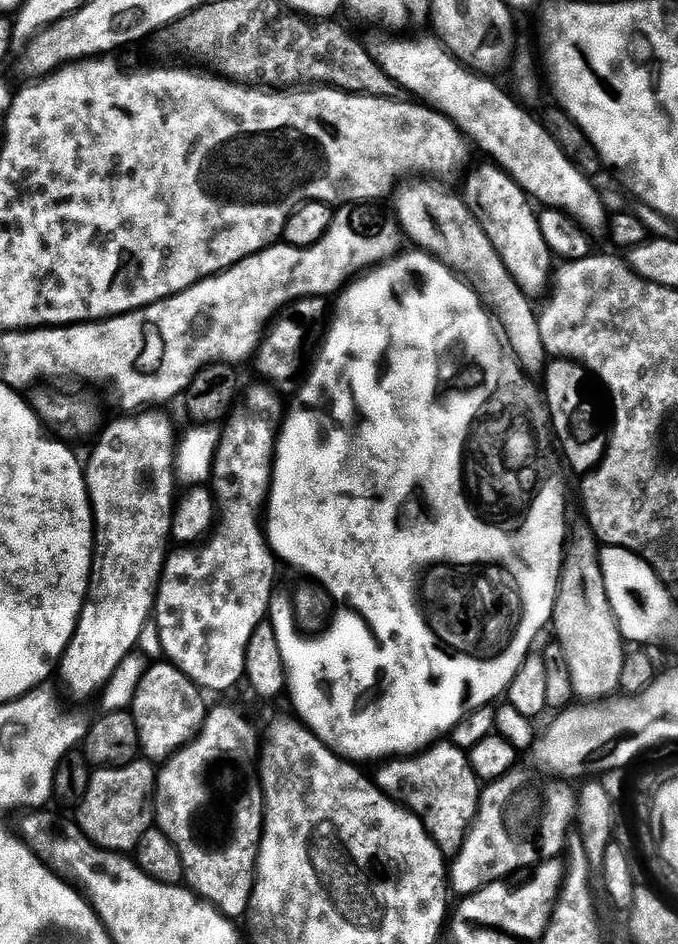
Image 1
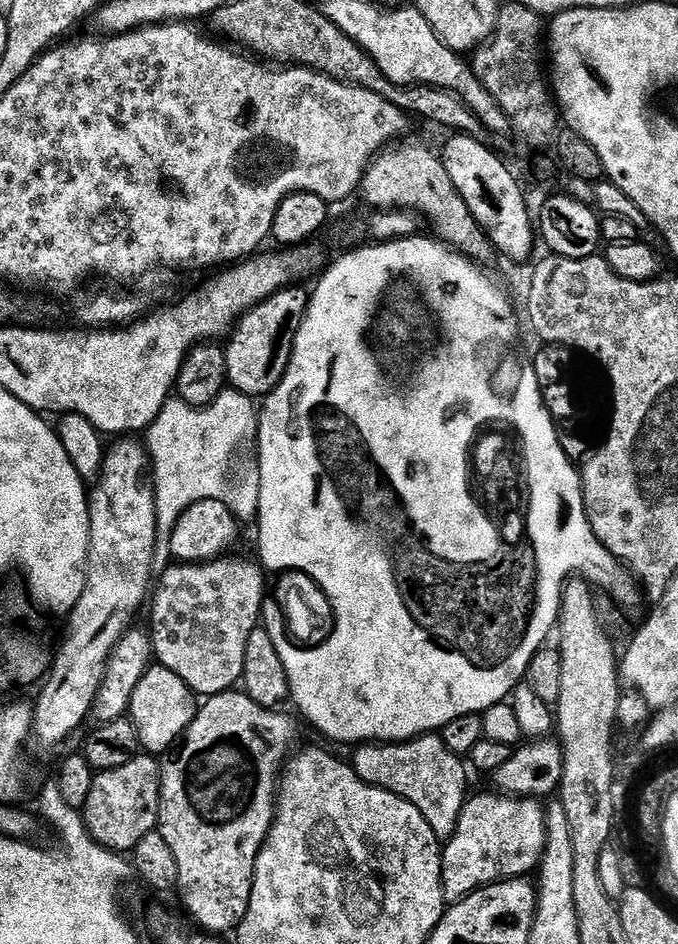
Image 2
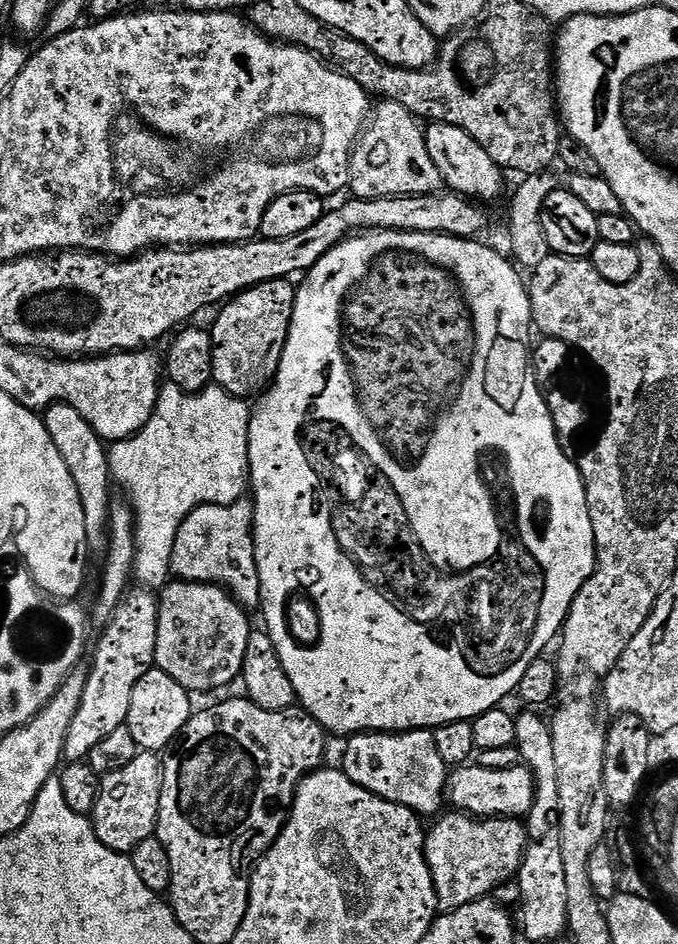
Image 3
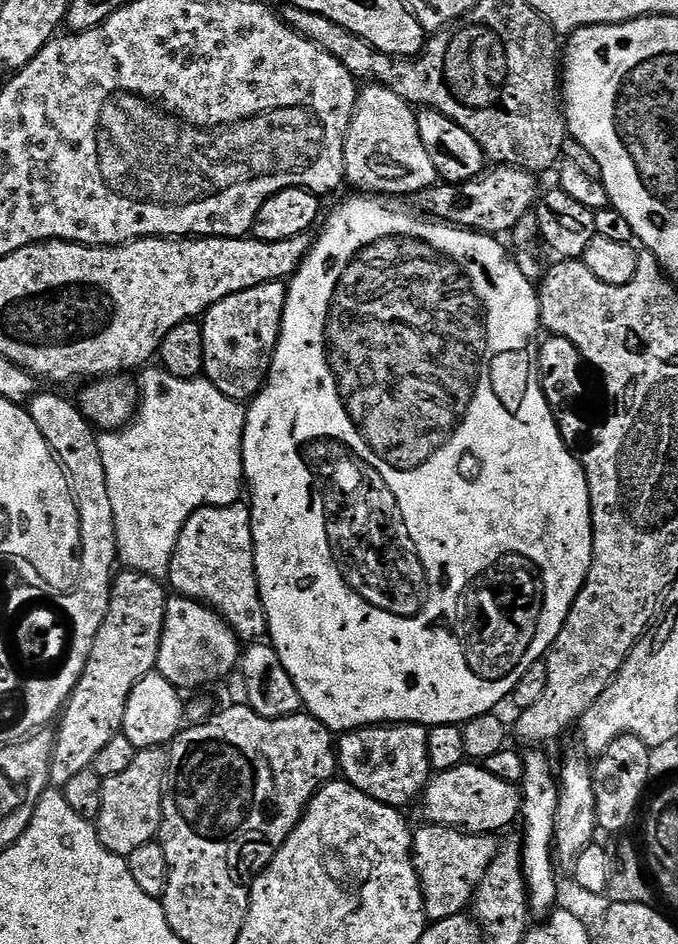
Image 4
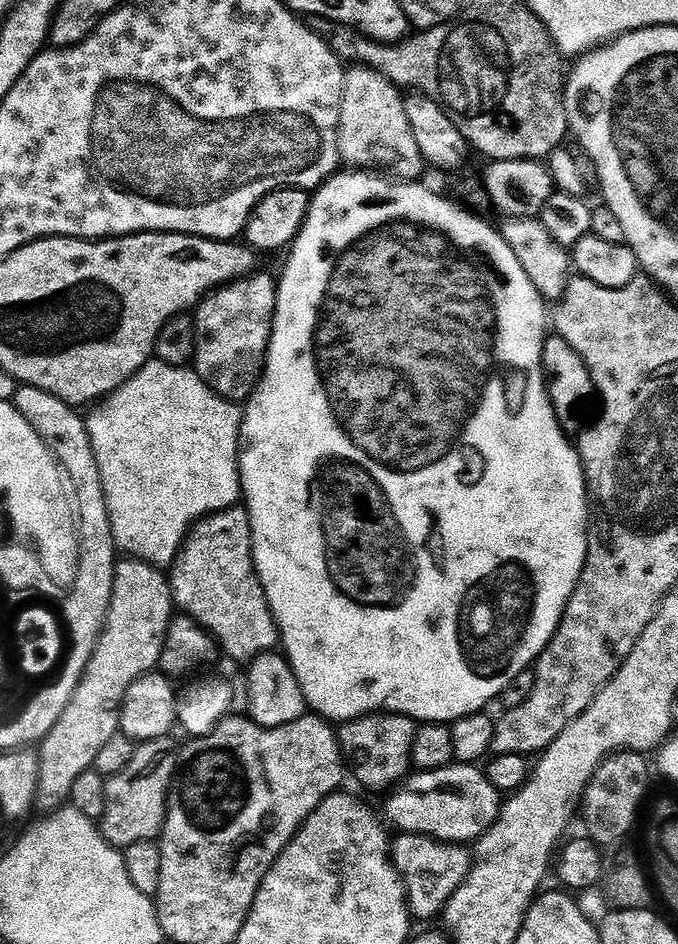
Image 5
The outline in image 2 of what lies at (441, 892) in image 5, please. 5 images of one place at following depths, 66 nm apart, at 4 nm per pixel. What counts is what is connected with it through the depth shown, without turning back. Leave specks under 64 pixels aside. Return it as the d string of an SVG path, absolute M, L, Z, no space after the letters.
M473 795L458 818L456 833L443 845L440 861L444 879L444 899L449 905L465 900L469 894L479 888L485 888L487 884L499 884L501 880L524 878L529 875L527 872L535 873L540 867L540 860L544 857L544 847L548 841L548 827L544 824L545 805L536 798L495 795Z

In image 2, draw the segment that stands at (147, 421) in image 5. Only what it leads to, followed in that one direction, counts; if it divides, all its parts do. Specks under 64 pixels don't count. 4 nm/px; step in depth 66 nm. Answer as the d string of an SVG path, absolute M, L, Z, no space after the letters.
M225 390L213 404L205 408L195 408L179 398L169 399L158 414L152 427L147 429L146 447L150 457L150 476L156 489L156 568L169 567L168 543L172 528L178 518L190 506L203 500L221 500L236 515L237 521L255 521L260 511L260 466L255 459L244 460L239 464L236 455L255 441L258 436L258 404L245 392Z

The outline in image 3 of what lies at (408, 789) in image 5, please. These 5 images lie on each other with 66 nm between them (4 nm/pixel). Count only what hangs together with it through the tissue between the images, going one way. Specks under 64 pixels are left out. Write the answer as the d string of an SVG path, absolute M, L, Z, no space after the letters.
M460 766L451 773L447 799L453 809L477 818L524 818L534 806L536 780L527 766L490 770L479 766Z

